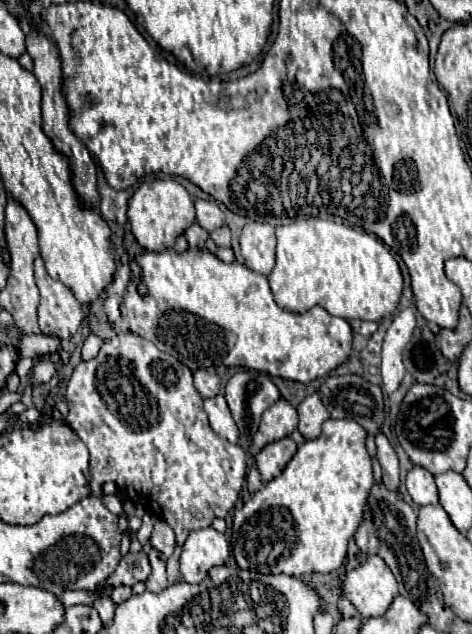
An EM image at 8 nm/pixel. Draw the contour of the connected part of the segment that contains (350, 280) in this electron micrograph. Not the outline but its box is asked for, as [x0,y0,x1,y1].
[269,215,403,321]

